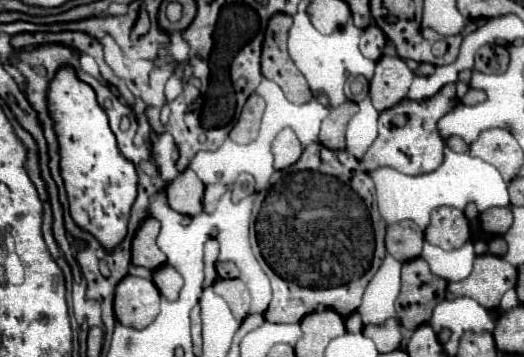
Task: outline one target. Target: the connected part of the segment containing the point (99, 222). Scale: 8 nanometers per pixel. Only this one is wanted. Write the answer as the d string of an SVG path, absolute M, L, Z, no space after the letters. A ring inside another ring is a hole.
M63 65L57 71L59 75L51 81L51 95L47 95L47 107L51 107L51 119L55 119L53 129L59 141L59 167L69 199L69 213L83 231L89 231L111 253L127 235L129 213L137 199L137 171L117 149L107 113L95 101L93 87L75 79L73 67ZM83 207L89 207L89 223L83 223L87 219Z

